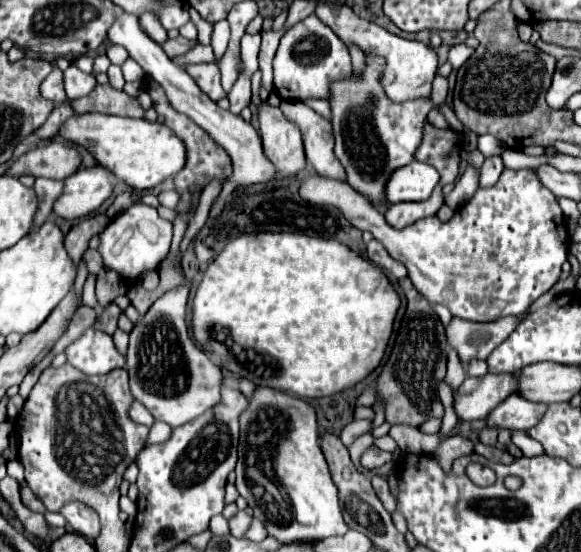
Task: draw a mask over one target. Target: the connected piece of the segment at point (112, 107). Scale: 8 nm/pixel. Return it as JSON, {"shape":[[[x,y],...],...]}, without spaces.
{"shape":[[[96,85],[92,93],[74,99],[74,111],[82,113],[104,113],[104,115],[120,115],[120,117],[142,117],[144,109],[140,107],[136,97],[130,97],[122,91],[112,89],[110,85]]]}

